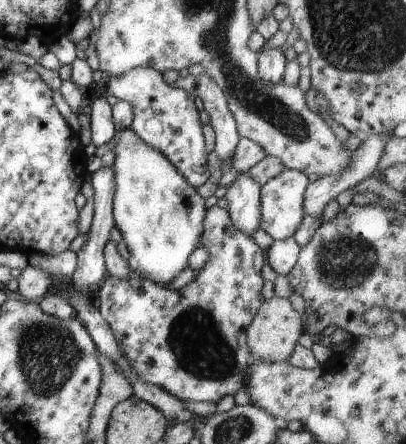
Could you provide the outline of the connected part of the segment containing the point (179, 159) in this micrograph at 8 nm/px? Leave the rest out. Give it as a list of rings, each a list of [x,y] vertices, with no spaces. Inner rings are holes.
[[[138,68],[121,78],[110,77],[106,88],[106,95],[130,103],[133,110],[131,129],[134,134],[138,135],[142,142],[160,151],[160,154],[182,173],[191,187],[196,189],[209,181],[209,154],[206,152],[203,125],[192,95],[184,89],[168,85],[162,77],[162,72],[152,68]]]

